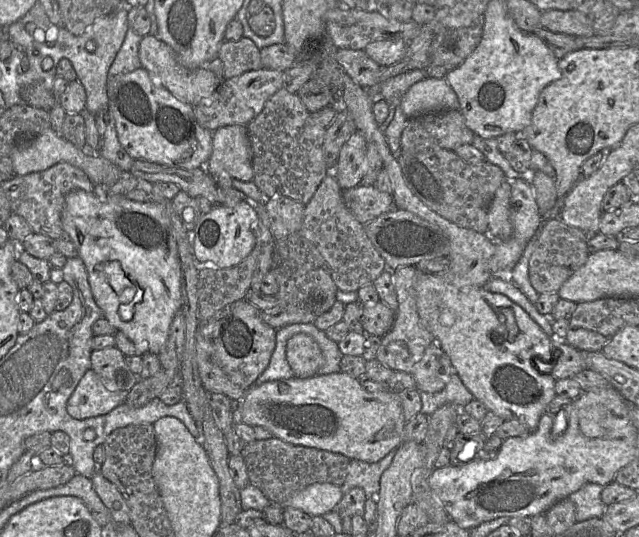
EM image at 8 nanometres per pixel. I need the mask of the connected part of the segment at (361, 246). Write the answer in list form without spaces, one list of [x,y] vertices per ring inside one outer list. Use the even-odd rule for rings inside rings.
[[[328,169],[328,174],[318,186],[311,200],[305,205],[302,228],[303,236],[311,241],[324,258],[331,277],[338,290],[344,292],[357,291],[373,281],[386,270],[386,262],[369,239],[365,226],[360,223],[345,204],[343,189],[340,187],[336,174]]]

